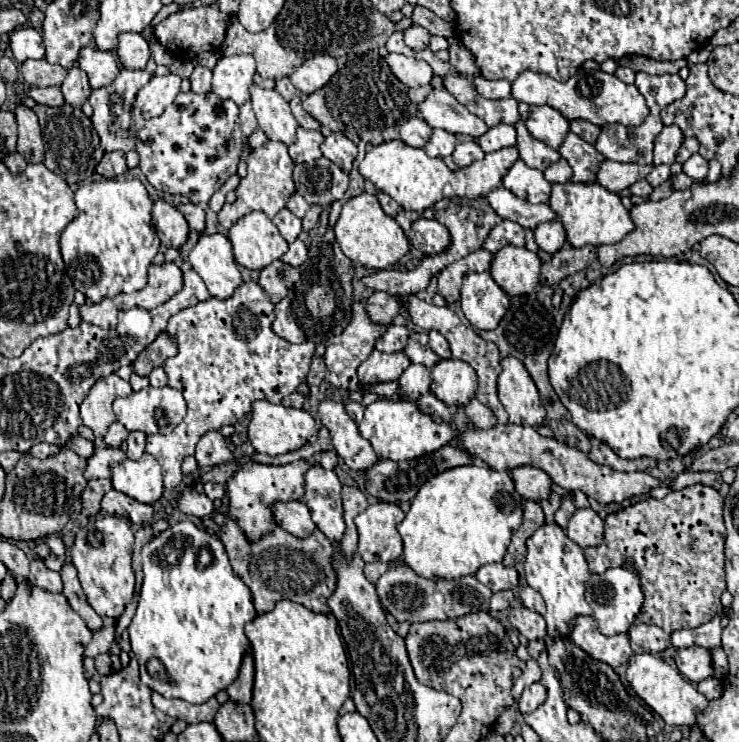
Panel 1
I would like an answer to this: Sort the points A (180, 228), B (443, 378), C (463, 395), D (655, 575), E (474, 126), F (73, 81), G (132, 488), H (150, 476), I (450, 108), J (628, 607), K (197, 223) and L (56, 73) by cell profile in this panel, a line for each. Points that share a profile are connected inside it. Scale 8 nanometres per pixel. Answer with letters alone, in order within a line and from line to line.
A
B C
D
E I
F
G H
J
K
L

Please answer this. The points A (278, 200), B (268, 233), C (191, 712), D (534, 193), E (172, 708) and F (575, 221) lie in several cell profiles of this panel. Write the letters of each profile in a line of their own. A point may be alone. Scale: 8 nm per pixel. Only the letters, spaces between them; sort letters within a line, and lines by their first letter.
A
B
C E
D
F

